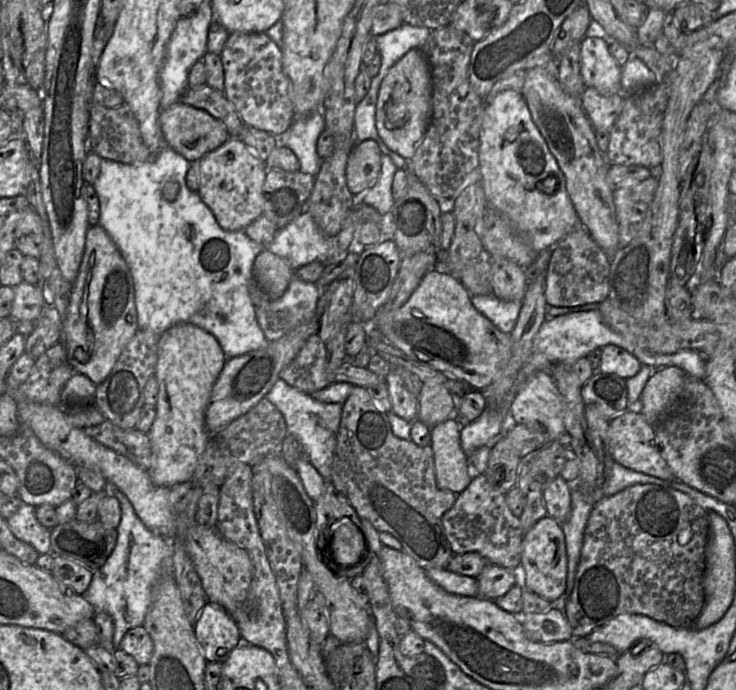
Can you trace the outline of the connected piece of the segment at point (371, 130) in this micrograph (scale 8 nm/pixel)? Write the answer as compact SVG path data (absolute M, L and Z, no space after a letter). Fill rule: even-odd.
M379 74L371 79L368 93L356 105L354 118L355 143L365 140L374 140L381 153L388 155L398 169L406 168L407 160L386 146L376 128L376 103L380 85L385 78L378 76Z

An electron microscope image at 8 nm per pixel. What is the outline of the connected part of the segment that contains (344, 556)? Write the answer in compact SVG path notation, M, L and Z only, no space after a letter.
M347 522L330 537L328 546L337 564L351 567L364 551L364 536L353 523Z

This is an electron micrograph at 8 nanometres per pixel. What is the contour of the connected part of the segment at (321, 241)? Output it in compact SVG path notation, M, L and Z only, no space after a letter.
M163 141L161 149L157 154L152 154L152 159L137 163L120 163L112 160L102 159L100 175L92 184L100 203L100 218L99 224L105 229L113 242L120 250L125 259L134 282L134 298L137 311L138 328L141 330L152 331L155 334L161 334L173 325L180 323L190 323L200 327L201 329L212 334L219 342L227 359L244 355L248 352L260 350L268 346L269 341L259 326L256 318L255 306L250 298L248 291L248 282L253 277L253 265L256 257L264 250L269 250L285 260L292 270L298 270L304 265L313 261L321 261L327 264L343 260L348 251L340 250L336 237L325 235L316 225L312 215L306 210L287 226L280 228L277 231L273 241L264 246L251 240L243 231L226 231L217 223L212 211L202 201L198 193L191 191L186 185L186 175L192 163L183 156L166 145Z

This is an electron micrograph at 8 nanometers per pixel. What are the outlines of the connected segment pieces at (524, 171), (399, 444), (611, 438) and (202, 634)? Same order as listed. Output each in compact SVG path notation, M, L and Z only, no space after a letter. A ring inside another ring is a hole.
M505 90L498 93L491 103L486 104L480 132L479 171L487 204L502 212L508 218L513 228L518 233L526 237L531 247L537 253L546 248L553 247L559 240L561 240L577 228L584 227L569 198L564 174L559 168L555 157L550 152L547 143L540 133L538 127L534 123L527 102L522 93L514 90Z
M354 385L346 402L344 403L337 445L331 466L330 482L333 484L335 489L349 501L360 518L368 520L378 532L386 532L394 536L401 543L402 550L411 556L417 564L425 570L446 569L450 559L456 555L452 552L450 544L445 536L442 526L442 517L453 506L457 494L448 490L443 490L437 486L434 455L431 445L419 446L411 440L404 440L396 437L392 432L387 414L381 412L377 408L377 405L375 405L367 388Z
M639 404L630 405L629 408L617 414L609 421L608 451L614 462L626 468L665 481L675 479L670 467L660 455L655 444L655 427L649 424L639 412Z
M210 602L199 613L194 632L207 662L223 663L230 652L243 642L229 613Z

